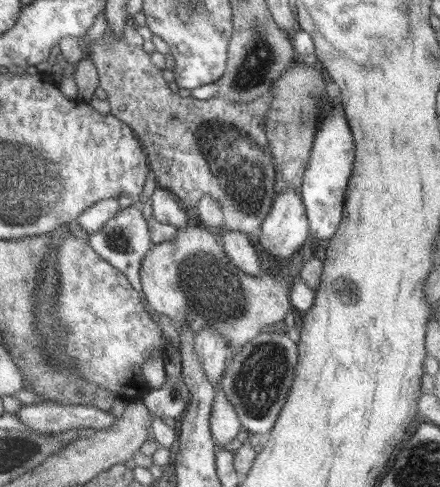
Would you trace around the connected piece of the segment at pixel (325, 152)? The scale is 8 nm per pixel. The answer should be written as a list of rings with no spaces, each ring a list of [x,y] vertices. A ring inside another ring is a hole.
[[[331,107],[320,121],[320,131],[312,147],[308,168],[304,171],[301,197],[307,207],[311,232],[317,239],[329,239],[335,235],[340,222],[344,220],[344,205],[348,184],[351,183],[355,157],[354,139],[347,115],[342,107]]]

